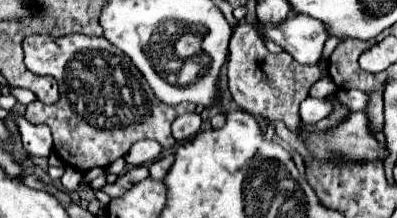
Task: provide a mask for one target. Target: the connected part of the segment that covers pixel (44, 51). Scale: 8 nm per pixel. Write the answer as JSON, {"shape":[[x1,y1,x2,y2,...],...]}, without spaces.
{"shape":[[31,34,23,40,23,52,25,52,25,66,35,74,47,74,53,76,59,84,59,102,47,106,43,102,33,102,27,106,25,118,33,124,47,124,53,134,53,150,63,160,63,164,73,166,81,172,91,168,105,168,117,158,125,156,133,142,143,138,157,140,165,150,175,146,175,138,171,134,171,122,183,114,183,112,195,112,193,104,179,104,179,106,167,106,165,102,157,100,153,96,153,90,149,88,143,74,131,64,127,54,111,46,103,36,101,38,87,38,81,34,65,36,65,38,53,38,49,34]]}

